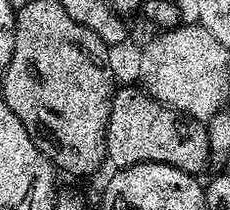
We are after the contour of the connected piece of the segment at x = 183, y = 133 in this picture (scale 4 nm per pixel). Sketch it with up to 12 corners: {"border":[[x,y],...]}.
{"border":[[118,86],[105,153],[200,176],[209,133],[140,86]]}

